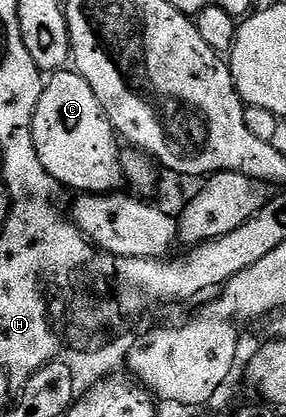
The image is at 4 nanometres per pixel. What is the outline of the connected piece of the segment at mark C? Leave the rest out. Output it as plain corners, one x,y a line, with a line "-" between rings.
59,70
45,81
32,122
32,138
36,142
36,154
40,154
40,162
44,162
44,170
48,170
48,174
52,174
52,178
56,178
63,189
75,188
78,194
97,194
116,192
123,187
119,137
104,114
96,94
92,94
92,86
88,86
88,82
84,82
76,70

